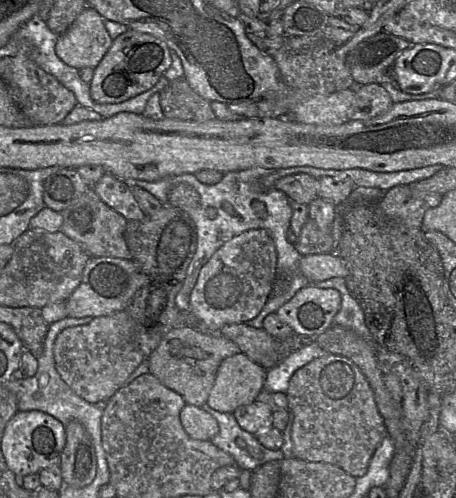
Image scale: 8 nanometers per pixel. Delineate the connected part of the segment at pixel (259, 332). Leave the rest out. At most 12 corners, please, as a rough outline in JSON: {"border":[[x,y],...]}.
{"border":[[245,323],[219,334],[266,370],[281,361],[277,340]]}

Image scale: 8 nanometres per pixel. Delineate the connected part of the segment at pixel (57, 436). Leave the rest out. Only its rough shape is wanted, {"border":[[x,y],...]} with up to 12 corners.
{"border":[[17,411],[1,451],[26,476],[60,465],[65,425]]}

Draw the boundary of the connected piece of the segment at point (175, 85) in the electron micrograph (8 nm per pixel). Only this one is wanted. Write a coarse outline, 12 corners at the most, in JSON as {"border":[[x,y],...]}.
{"border":[[184,77],[159,95],[165,118],[215,118],[211,102]]}

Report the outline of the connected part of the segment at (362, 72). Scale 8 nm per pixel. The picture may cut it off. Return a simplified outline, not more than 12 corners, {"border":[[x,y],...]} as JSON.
{"border":[[381,31],[352,49],[357,85],[393,82],[411,43]]}

